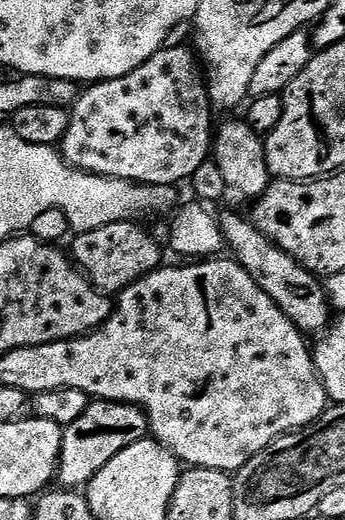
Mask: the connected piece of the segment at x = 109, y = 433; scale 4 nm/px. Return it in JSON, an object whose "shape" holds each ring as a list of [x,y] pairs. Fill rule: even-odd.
{"shape":[[[92,399],[85,414],[81,414],[77,422],[64,427],[57,473],[58,483],[63,483],[60,485],[67,490],[86,489],[96,474],[109,462],[113,462],[113,458],[117,458],[121,450],[125,450],[125,446],[133,446],[133,442],[141,442],[148,439],[148,436],[147,415],[137,406],[112,400]]]}

